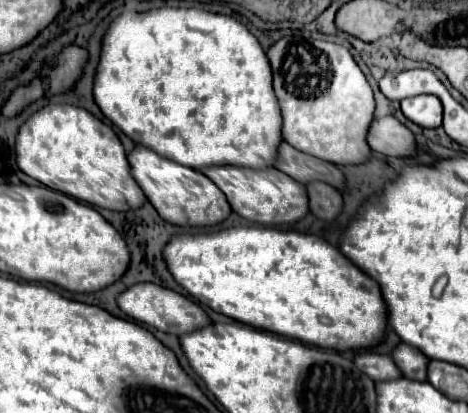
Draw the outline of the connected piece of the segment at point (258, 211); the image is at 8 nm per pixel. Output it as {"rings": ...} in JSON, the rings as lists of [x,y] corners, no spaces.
{"rings":[[[218,165],[218,167],[204,167],[202,175],[206,175],[212,183],[216,183],[216,187],[226,195],[234,213],[252,223],[262,223],[262,225],[296,223],[308,213],[308,195],[304,191],[304,185],[280,173],[278,169]]]}

